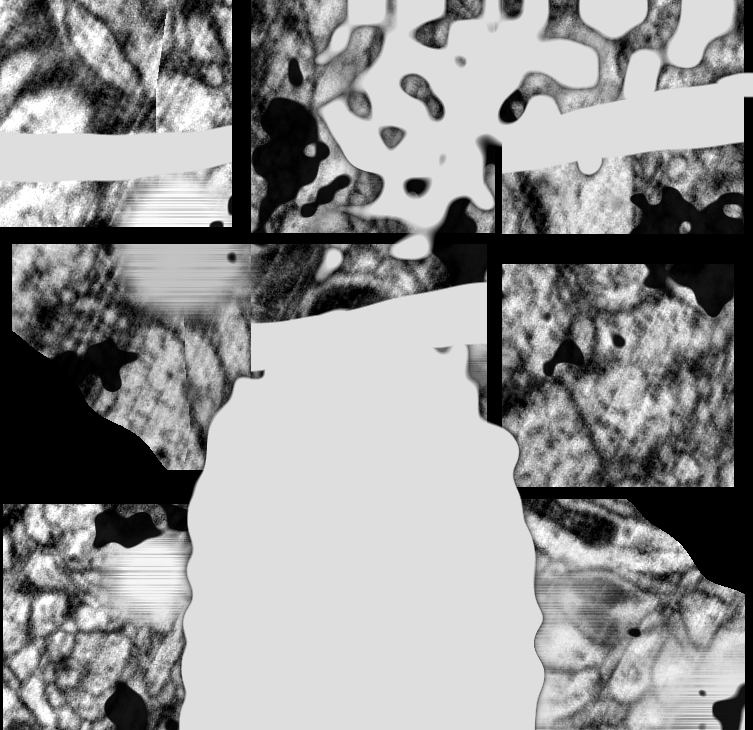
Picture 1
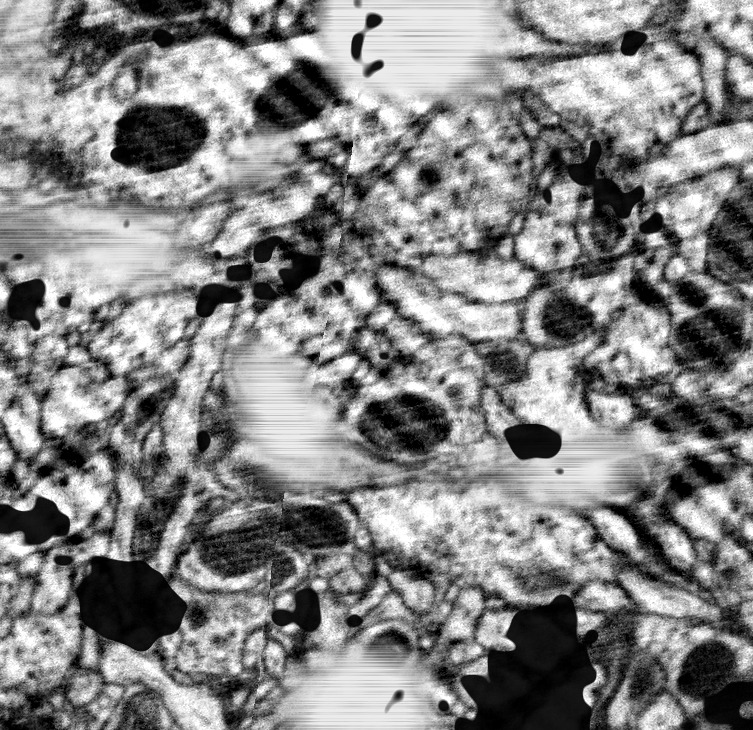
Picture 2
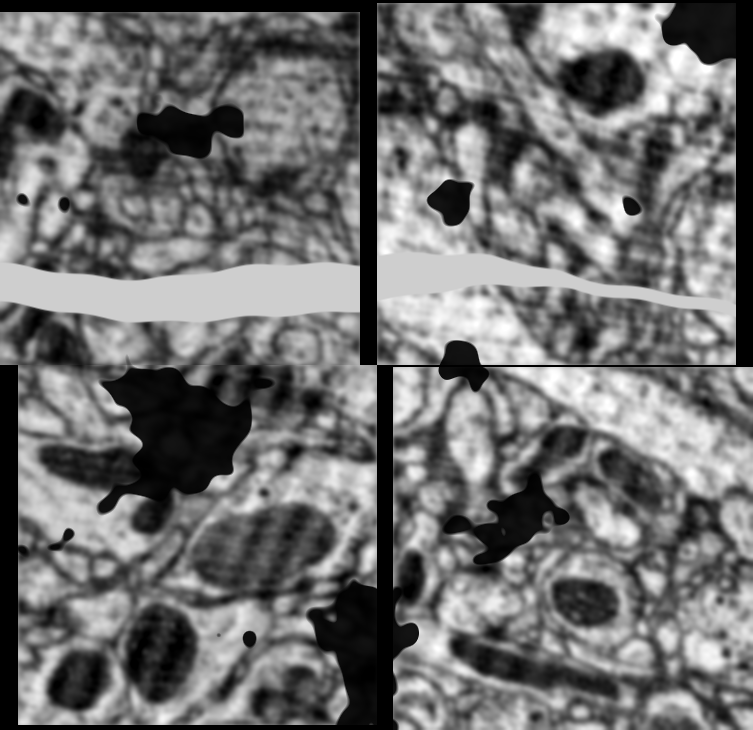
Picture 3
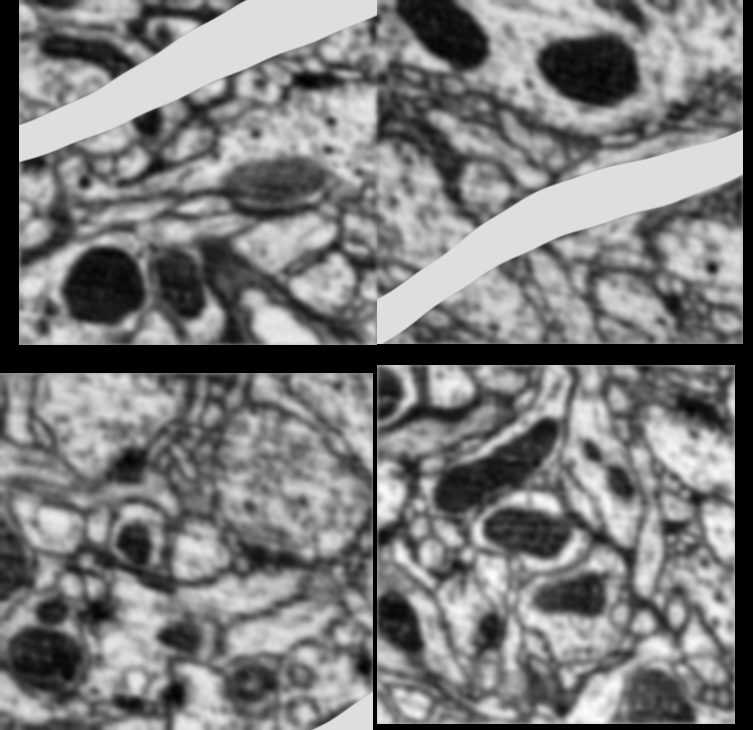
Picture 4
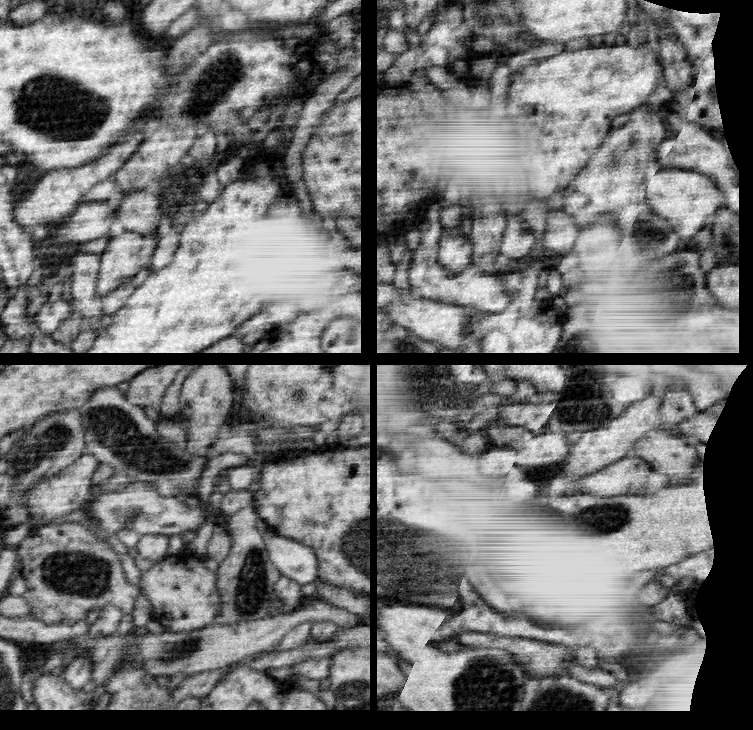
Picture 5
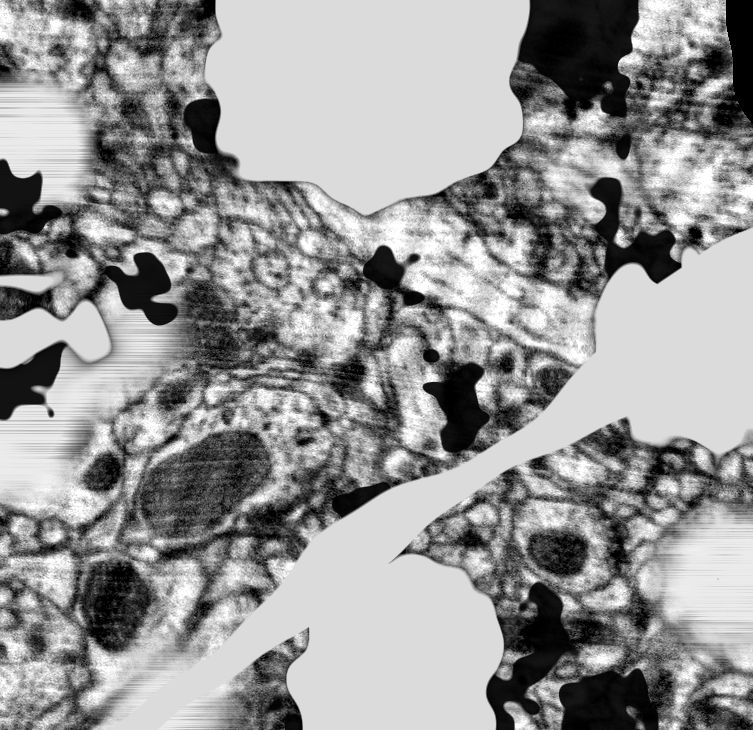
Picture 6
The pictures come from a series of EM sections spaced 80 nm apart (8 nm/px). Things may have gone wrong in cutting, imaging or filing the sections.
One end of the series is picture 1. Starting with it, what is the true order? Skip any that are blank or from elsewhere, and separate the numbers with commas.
1, 6, 3, 5, 4, 2

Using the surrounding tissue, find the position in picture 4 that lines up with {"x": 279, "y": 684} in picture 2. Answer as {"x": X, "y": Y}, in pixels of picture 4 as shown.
{"x": 511, "y": 653}

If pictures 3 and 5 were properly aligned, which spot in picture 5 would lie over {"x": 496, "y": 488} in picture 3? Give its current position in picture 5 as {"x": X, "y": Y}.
{"x": 175, "y": 472}

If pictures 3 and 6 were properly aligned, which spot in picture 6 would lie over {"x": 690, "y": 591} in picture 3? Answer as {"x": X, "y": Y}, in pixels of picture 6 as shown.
{"x": 670, "y": 529}

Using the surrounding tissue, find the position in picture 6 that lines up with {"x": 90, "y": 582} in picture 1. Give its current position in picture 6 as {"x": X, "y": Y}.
{"x": 341, "y": 475}

